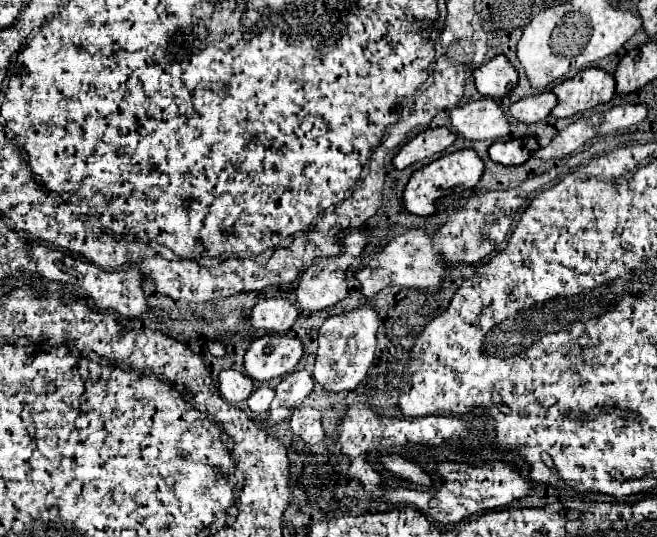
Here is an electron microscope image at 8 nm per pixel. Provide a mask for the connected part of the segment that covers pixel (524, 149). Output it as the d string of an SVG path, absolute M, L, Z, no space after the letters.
M518 138L518 140L510 140L510 142L496 142L488 148L488 154L492 158L492 162L498 162L498 164L504 164L504 166L518 166L518 164L524 164L530 156L532 156L532 150L536 150L536 144L530 146L524 138Z

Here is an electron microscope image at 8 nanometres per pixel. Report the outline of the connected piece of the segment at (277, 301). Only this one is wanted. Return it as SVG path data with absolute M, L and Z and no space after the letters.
M266 298L260 300L250 314L250 324L256 330L272 330L286 332L298 316L296 304L282 298Z

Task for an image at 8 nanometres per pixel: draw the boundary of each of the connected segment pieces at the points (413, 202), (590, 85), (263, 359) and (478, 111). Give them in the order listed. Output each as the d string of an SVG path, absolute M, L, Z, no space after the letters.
M456 150L452 154L446 154L446 156L430 162L428 166L424 166L422 170L416 170L410 176L410 180L404 188L404 194L402 194L402 208L412 214L418 214L418 216L430 216L436 212L434 204L440 196L446 196L452 192L458 194L458 192L474 188L482 176L482 170L484 170L484 164L476 156L474 150Z
M600 68L582 70L574 78L564 80L562 84L552 88L558 98L558 104L552 108L550 116L570 118L598 104L606 104L614 96L614 84L616 82L612 74Z
M260 336L244 354L244 370L256 382L270 382L272 378L294 372L302 358L302 344L290 336Z
M480 98L450 110L452 130L468 140L496 140L510 132L502 108L492 98Z

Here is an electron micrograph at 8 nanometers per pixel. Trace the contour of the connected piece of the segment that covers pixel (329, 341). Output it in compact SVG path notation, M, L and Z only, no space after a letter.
M362 302L360 308L354 308L350 312L330 316L320 326L320 334L318 334L318 356L314 366L316 382L330 392L354 390L364 380L374 360L378 324L380 324L378 314L374 308L368 306L368 302Z

